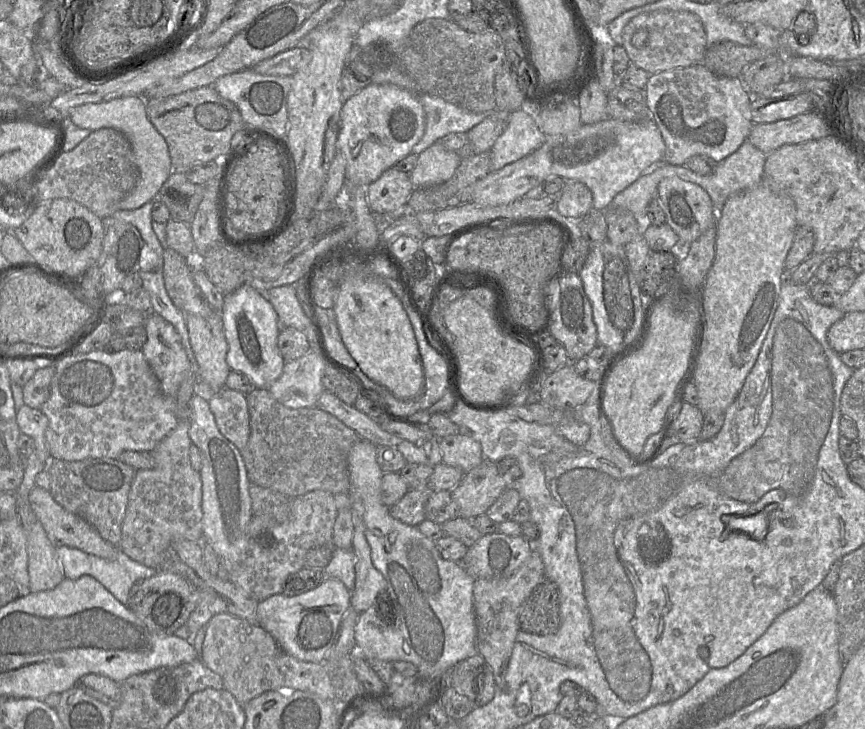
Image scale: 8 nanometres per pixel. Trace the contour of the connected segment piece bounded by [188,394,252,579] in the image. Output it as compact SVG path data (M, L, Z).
M193 394L190 400L189 438L202 453L202 540L208 543L220 560L218 576L229 578L234 565L240 562L248 548L248 529L252 519L249 494L250 479L240 450L219 431L209 402Z

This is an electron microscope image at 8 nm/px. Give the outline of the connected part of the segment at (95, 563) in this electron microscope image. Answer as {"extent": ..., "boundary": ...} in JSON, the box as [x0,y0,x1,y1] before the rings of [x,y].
{"extent":[56,546,158,605],"boundary":[[[68,546],[56,547],[56,553],[63,568],[64,578],[76,580],[82,576],[91,576],[100,582],[120,603],[127,605],[131,587],[135,581],[150,578],[158,571],[142,565],[119,551],[114,559],[104,559]]]}

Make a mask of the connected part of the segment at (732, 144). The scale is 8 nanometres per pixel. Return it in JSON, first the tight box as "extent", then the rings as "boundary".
{"extent":[643,63,753,165],"boundary":[[[703,63],[650,75],[643,94],[666,146],[663,162],[670,165],[685,165],[694,155],[705,155],[720,162],[740,147],[753,125],[750,117],[752,95],[741,78],[716,75]]]}

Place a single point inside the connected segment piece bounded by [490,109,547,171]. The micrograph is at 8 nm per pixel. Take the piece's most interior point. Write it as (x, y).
(521, 136)

